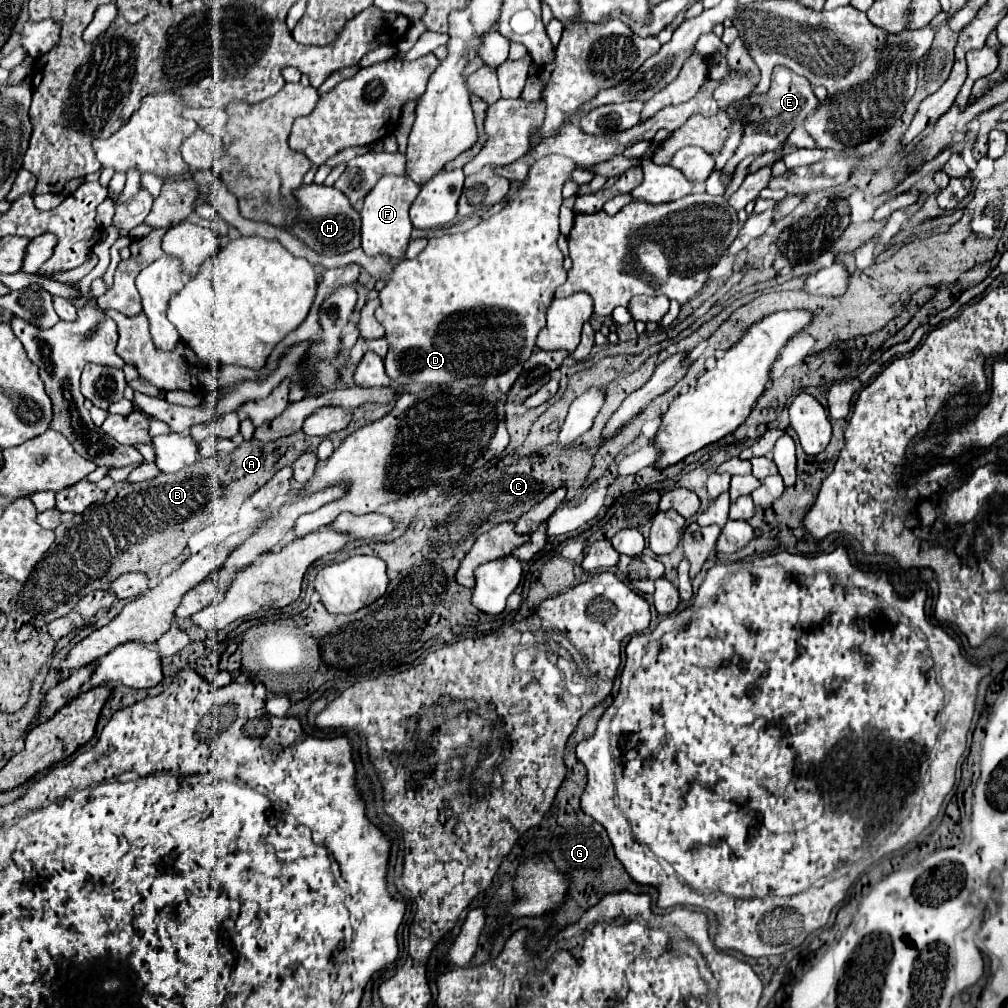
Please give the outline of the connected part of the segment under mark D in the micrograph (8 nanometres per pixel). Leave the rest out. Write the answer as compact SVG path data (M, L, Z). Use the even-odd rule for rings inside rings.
M546 156L532 164L528 178L522 182L520 192L506 200L506 206L488 220L482 220L478 226L466 234L444 234L430 238L428 246L412 260L402 260L398 266L390 268L390 260L384 256L370 258L364 252L352 250L344 256L320 256L310 250L298 238L288 234L282 228L274 228L264 222L250 222L238 212L236 198L228 194L226 186L218 186L206 196L206 202L214 204L220 218L236 226L244 236L258 236L266 240L278 240L294 256L306 258L312 266L324 268L342 268L348 264L360 264L368 274L382 276L388 284L380 290L380 308L376 310L378 322L386 330L388 354L384 358L386 374L400 386L420 382L420 384L448 384L458 378L466 378L472 384L480 384L482 378L500 376L518 362L526 362L536 348L536 336L546 324L546 310L554 298L554 290L566 282L566 270L562 268L562 252L556 244L558 240L558 208L562 206L562 186L568 182L570 174L578 170L572 160L564 156Z

